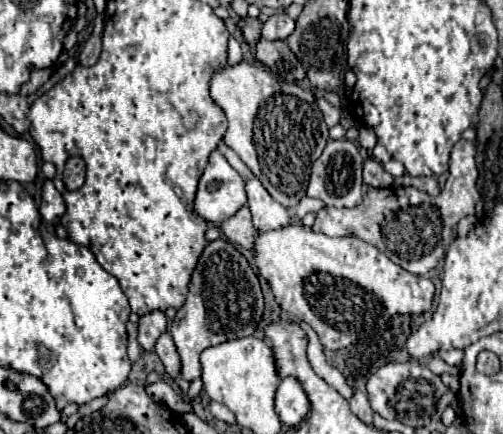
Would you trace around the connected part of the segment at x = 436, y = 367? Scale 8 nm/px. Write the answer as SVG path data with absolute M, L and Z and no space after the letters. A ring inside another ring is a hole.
M434 356L427 364L428 368L436 375L442 375L443 373L449 373L452 375L459 375L461 365L451 366L448 365L441 358Z

